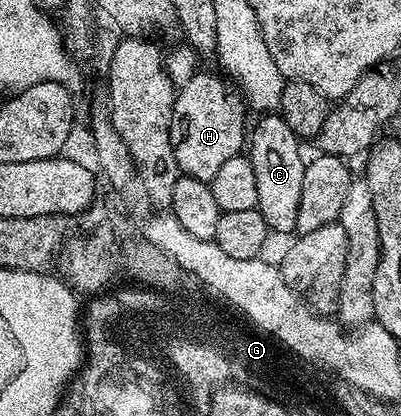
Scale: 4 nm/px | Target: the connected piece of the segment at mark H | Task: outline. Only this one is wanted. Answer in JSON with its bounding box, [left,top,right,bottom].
[170,69,248,183]

